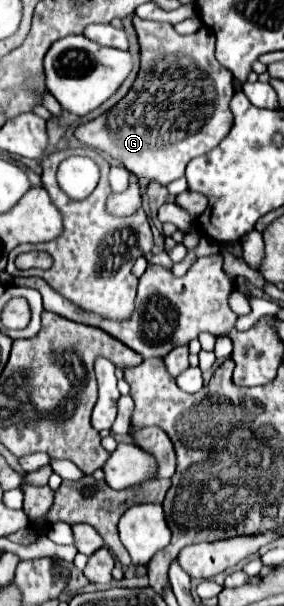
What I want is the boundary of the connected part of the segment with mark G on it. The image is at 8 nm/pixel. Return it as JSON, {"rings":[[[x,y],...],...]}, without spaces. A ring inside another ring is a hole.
{"rings":[[[133,18],[139,44],[141,44],[141,70],[129,90],[129,94],[107,114],[79,126],[75,130],[77,140],[117,158],[131,174],[143,180],[155,180],[163,186],[185,176],[185,166],[191,158],[203,156],[213,150],[231,130],[233,114],[229,102],[235,94],[233,76],[215,60],[215,34],[211,30],[199,30],[191,36],[181,36],[169,22]]]}

